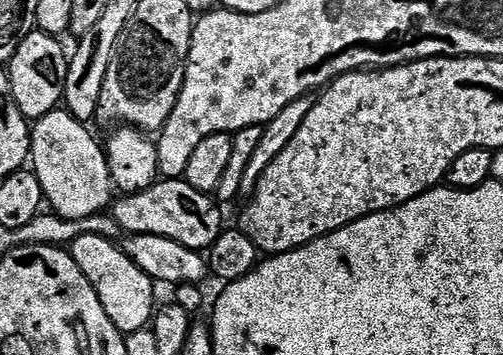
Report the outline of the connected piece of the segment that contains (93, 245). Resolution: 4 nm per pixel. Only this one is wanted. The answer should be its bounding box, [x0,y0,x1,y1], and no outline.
[69,235,157,335]

